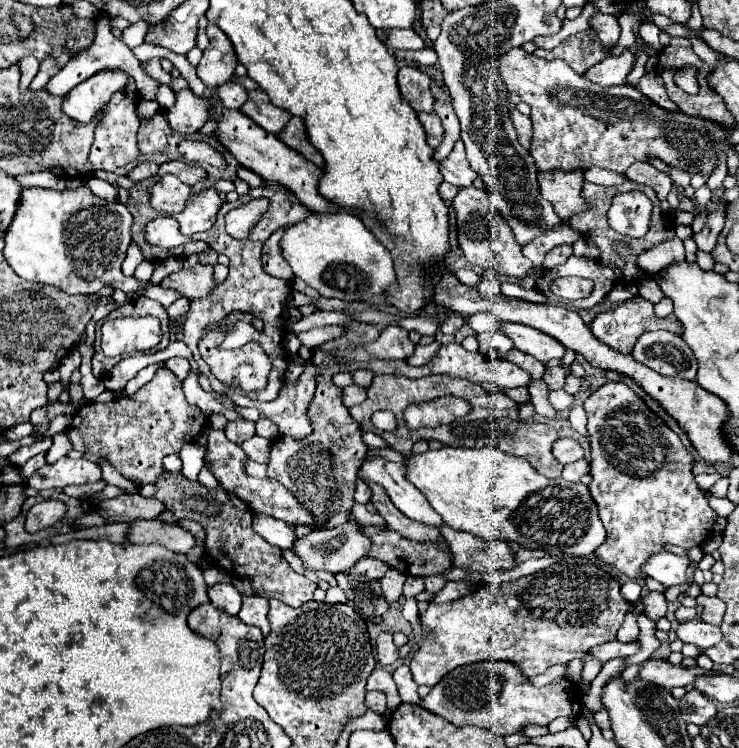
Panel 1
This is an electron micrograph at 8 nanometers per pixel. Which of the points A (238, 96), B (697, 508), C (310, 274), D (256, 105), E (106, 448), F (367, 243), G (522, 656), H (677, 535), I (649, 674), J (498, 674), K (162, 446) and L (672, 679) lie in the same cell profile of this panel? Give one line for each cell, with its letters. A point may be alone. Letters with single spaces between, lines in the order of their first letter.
A
B H
C F
D
E K
G
I L
J

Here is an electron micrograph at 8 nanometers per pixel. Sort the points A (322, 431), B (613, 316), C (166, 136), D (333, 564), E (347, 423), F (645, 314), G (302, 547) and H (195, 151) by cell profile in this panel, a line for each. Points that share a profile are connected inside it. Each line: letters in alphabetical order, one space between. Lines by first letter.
A E
B F
C
D G
H

